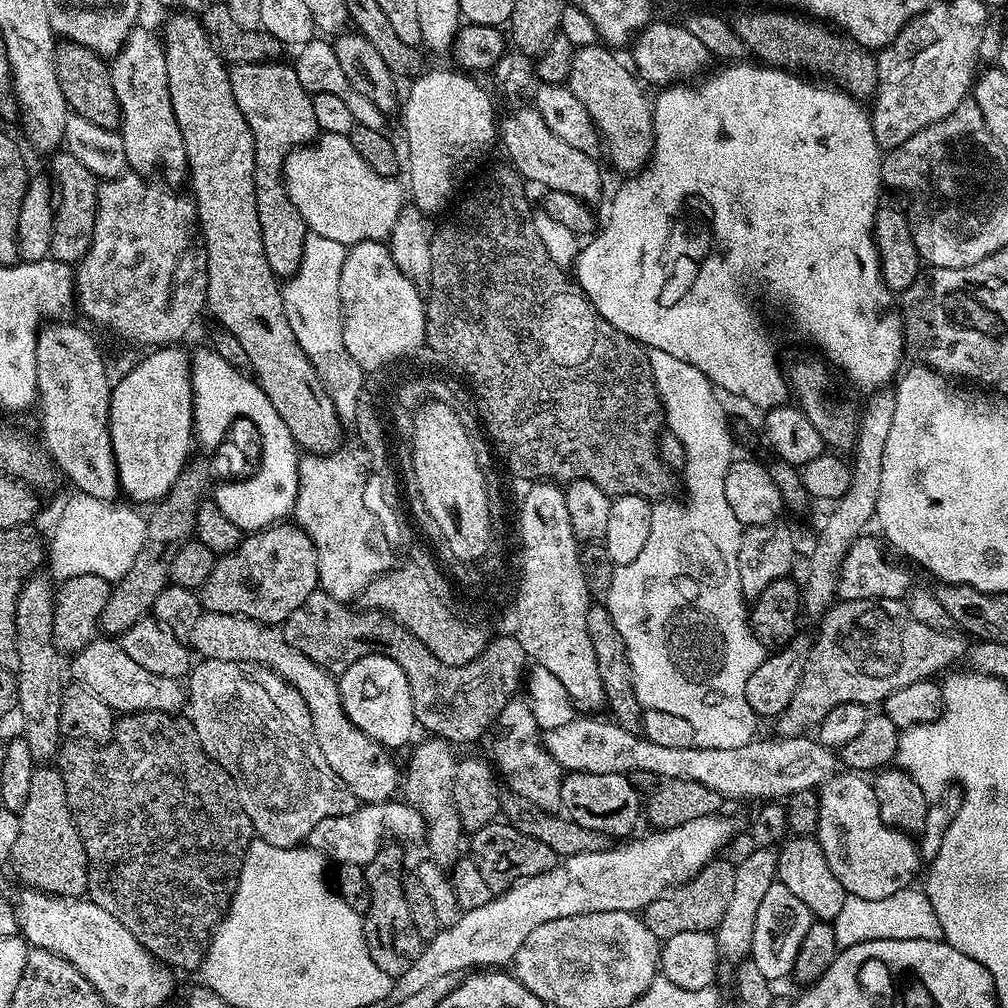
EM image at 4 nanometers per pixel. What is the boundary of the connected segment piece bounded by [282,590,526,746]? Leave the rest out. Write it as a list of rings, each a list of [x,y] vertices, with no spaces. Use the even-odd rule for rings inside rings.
[[[323,590],[312,592],[310,598],[306,598],[306,602],[302,602],[302,606],[298,606],[298,610],[294,610],[294,614],[290,614],[290,618],[284,620],[282,633],[285,642],[333,674],[345,672],[351,664],[358,662],[363,656],[379,654],[394,658],[394,662],[402,666],[402,674],[406,674],[416,722],[421,729],[425,728],[428,731],[425,733],[446,740],[453,746],[472,744],[487,728],[491,729],[495,725],[496,719],[502,714],[502,706],[506,706],[506,702],[510,702],[517,695],[516,687],[519,684],[521,687],[522,677],[526,672],[526,667],[524,668],[526,657],[515,635],[500,636],[497,640],[495,637],[484,652],[469,664],[444,665],[422,642],[418,642],[418,638],[414,638],[414,634],[410,634],[391,616],[387,616],[384,612],[352,607],[356,606],[349,606],[343,600],[330,598],[330,594],[326,594]]]

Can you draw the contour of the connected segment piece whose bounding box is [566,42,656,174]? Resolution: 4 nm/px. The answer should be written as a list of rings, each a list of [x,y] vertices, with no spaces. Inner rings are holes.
[[[600,42],[576,49],[566,86],[574,98],[586,106],[586,114],[590,114],[600,134],[603,151],[608,151],[609,162],[623,174],[635,174],[651,160],[652,147],[656,144],[652,100],[644,97],[645,89],[633,69],[627,63],[624,65],[612,52],[615,51],[611,47]]]

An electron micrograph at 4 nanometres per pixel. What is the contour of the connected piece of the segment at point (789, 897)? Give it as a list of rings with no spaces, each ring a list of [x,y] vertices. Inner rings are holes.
[[[774,880],[769,890],[766,890],[762,903],[758,906],[755,918],[754,938],[751,939],[750,959],[771,982],[791,973],[798,948],[806,936],[806,931],[814,917],[809,914],[805,905],[779,880]]]

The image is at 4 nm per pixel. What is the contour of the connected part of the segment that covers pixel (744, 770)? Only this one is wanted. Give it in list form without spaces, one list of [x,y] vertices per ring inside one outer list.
[[[582,714],[576,719],[566,722],[566,726],[554,726],[554,730],[544,732],[542,739],[545,750],[550,754],[550,758],[554,758],[554,762],[558,762],[558,766],[565,773],[569,772],[585,772],[586,774],[633,774],[632,772],[649,772],[652,776],[660,776],[661,781],[665,780],[689,780],[690,782],[702,782],[702,786],[710,786],[710,790],[714,790],[725,801],[728,800],[756,800],[755,802],[776,802],[781,798],[787,798],[798,794],[802,790],[816,790],[820,786],[831,779],[838,772],[838,756],[833,749],[827,748],[825,744],[821,744],[819,739],[813,738],[811,735],[805,734],[802,736],[780,736],[776,740],[760,740],[754,738],[750,742],[746,742],[746,746],[734,746],[734,750],[714,750],[713,748],[697,748],[695,746],[687,748],[686,746],[658,746],[658,742],[650,742],[643,734],[631,732],[624,729],[618,723],[611,719],[595,720],[597,717],[592,714]]]

